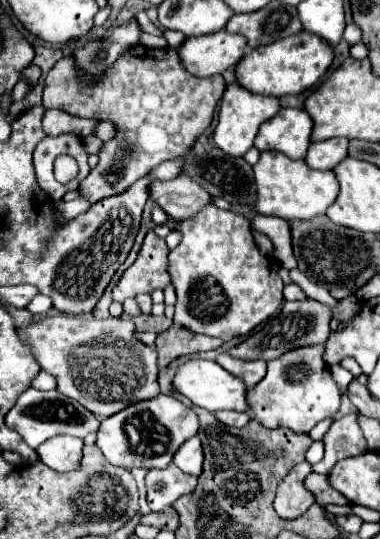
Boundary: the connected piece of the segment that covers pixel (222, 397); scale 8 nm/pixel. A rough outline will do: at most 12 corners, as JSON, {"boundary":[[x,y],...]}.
{"boundary":[[216,361],[178,365],[174,387],[206,411],[246,411],[244,383]]}

